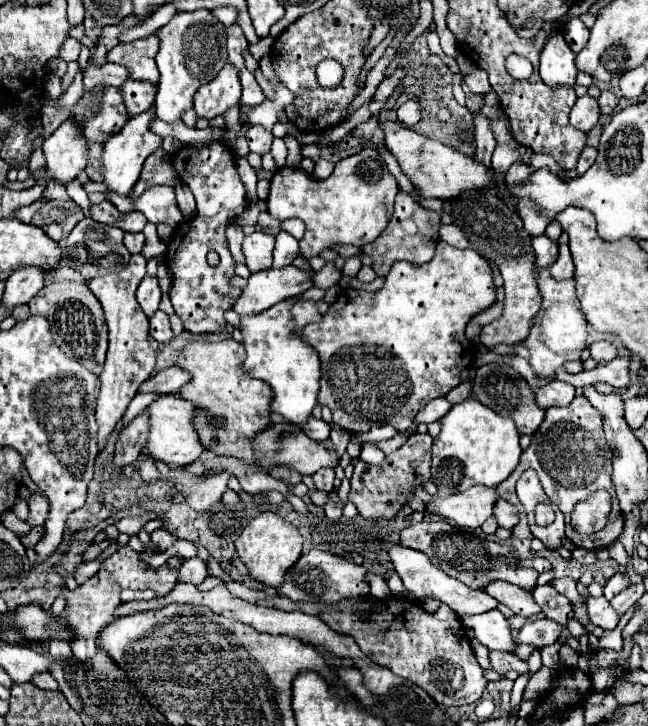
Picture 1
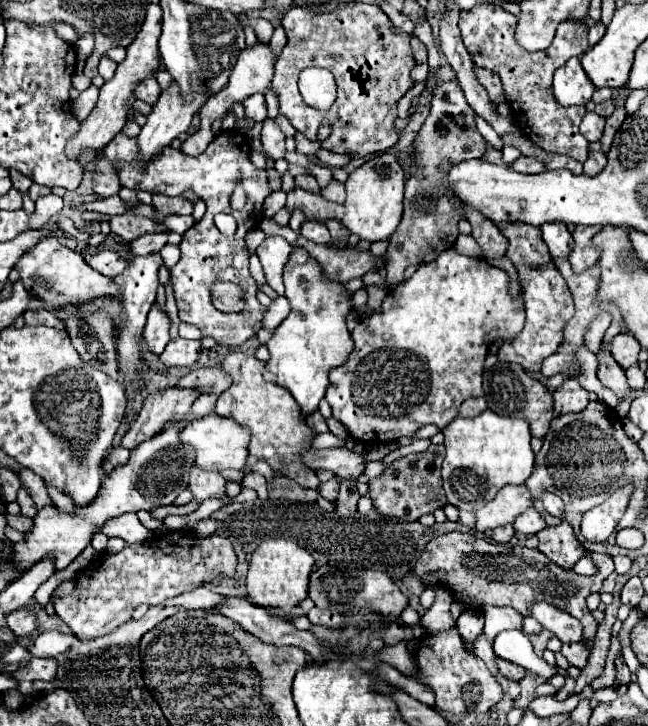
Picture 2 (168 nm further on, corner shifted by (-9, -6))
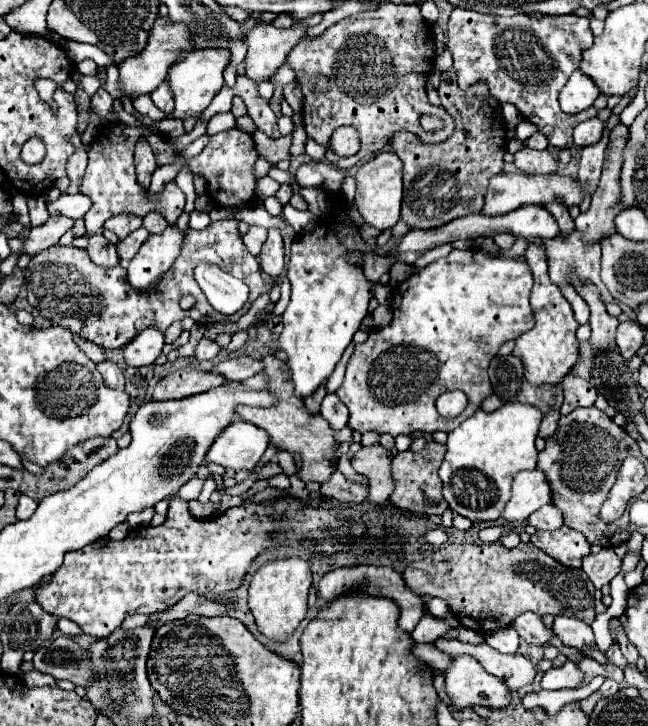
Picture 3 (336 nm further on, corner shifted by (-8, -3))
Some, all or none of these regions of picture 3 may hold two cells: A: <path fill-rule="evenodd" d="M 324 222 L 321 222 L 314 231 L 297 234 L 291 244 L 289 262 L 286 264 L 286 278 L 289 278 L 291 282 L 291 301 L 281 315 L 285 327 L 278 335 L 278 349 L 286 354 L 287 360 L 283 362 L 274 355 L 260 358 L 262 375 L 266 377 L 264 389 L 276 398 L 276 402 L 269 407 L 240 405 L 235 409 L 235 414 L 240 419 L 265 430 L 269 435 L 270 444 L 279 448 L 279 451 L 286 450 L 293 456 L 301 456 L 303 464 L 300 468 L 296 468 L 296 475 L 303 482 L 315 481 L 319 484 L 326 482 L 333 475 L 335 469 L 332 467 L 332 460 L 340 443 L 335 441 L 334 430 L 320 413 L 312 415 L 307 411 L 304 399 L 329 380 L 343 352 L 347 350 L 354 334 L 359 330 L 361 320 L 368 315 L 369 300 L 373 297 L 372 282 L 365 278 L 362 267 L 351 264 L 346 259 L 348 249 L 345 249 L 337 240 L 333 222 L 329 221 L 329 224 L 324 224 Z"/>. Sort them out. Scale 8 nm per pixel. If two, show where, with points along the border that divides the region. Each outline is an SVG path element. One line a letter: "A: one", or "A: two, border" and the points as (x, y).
A: two, border (284, 362), (285, 368), (289, 372), (289, 380), (293, 385), (293, 392), (303, 399)

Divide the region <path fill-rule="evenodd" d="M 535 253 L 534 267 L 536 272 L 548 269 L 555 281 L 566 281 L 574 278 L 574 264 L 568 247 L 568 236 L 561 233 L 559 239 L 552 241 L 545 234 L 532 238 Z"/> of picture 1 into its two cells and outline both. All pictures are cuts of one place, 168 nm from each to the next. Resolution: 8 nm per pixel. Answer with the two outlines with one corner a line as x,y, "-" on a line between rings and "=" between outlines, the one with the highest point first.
564,232
561,233
558,243
558,257
557,261
548,268
551,277
555,281
566,281
574,278
574,264
572,261
571,252
568,247
568,236
=
545,234
532,238
532,247
535,253
534,267
536,272
540,269
548,269
557,261
558,243
552,241

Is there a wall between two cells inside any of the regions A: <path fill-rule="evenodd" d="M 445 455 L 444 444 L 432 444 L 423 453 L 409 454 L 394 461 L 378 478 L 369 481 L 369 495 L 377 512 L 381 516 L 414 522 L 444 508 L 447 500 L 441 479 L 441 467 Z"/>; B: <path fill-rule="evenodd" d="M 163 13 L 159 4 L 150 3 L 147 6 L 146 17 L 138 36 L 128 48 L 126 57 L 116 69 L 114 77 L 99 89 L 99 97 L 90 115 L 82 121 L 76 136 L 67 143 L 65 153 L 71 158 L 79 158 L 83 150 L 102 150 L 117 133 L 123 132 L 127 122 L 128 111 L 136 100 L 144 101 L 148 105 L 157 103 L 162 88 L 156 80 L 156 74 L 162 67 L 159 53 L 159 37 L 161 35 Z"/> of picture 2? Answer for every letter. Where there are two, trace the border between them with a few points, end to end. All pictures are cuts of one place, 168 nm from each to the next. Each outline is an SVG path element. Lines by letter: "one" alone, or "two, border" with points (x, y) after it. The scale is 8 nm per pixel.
A: one
B: two, border (155, 78), (143, 78), (134, 86), (134, 93), (137, 99)

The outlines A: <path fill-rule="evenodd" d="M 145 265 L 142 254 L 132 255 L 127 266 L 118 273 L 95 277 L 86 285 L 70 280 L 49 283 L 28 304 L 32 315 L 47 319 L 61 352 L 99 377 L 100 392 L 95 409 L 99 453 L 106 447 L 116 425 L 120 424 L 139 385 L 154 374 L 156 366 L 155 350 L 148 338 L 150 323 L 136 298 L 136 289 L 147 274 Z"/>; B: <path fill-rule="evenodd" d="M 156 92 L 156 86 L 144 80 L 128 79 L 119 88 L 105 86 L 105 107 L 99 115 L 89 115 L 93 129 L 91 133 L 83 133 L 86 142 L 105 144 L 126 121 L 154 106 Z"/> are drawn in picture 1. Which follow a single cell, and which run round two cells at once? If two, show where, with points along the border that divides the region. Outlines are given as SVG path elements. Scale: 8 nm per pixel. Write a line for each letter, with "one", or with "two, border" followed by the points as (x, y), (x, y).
A: two, border (88, 284), (88, 288), (101, 305), (107, 328), (107, 349), (99, 375)
B: two, border (118, 88), (117, 90), (123, 101), (125, 111), (130, 117)

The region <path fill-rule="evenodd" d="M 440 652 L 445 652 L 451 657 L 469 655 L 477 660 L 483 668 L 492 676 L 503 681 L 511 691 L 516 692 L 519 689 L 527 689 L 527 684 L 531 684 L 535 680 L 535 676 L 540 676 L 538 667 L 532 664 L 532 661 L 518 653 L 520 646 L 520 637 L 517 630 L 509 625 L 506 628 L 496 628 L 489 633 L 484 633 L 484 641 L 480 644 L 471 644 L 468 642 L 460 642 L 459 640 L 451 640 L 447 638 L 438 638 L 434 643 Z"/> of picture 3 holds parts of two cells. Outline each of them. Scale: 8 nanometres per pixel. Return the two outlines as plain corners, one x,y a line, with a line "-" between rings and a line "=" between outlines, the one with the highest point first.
511,625
484,633
484,641
502,654
516,654
520,646
520,637
517,630
=
442,637
435,640
434,645
440,652
445,652
451,657
471,656
489,674
503,681
513,692
522,688
527,689
527,684
531,684
535,680
535,676
540,676
538,667
532,664
529,658
521,656
519,653
502,654
486,644
486,641
471,644

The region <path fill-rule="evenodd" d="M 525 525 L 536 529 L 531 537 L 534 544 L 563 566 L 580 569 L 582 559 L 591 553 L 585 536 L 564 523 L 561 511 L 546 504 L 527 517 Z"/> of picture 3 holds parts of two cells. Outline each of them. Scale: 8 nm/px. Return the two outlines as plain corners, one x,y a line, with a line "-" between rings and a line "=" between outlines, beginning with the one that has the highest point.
546,504
528,516
525,525
532,526
536,531
552,531
558,530
563,523
561,511
552,504
=
565,523
558,530
535,531
530,537
531,544
563,566
580,569
583,557
591,553
592,545
585,536

